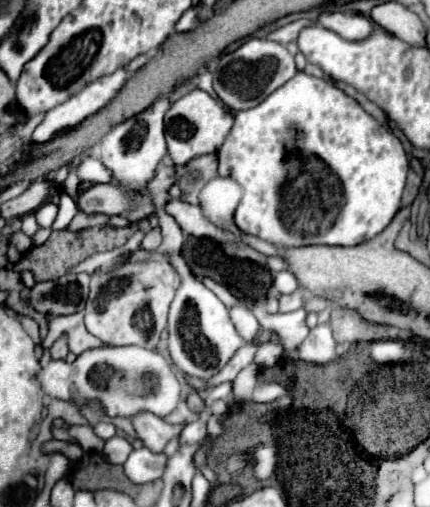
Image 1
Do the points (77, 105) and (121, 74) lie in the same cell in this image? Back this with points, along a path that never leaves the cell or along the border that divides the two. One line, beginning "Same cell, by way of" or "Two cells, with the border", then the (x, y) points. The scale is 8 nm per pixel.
Same cell, by way of (98, 90)

